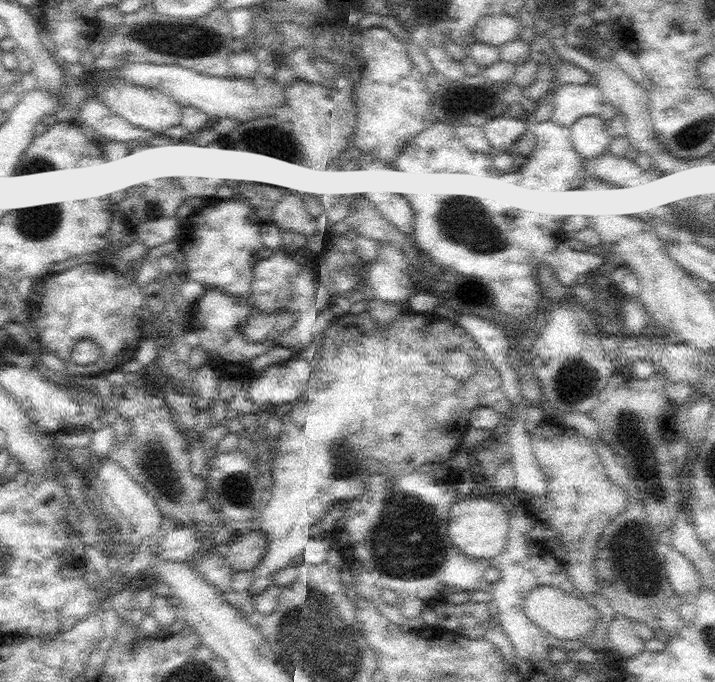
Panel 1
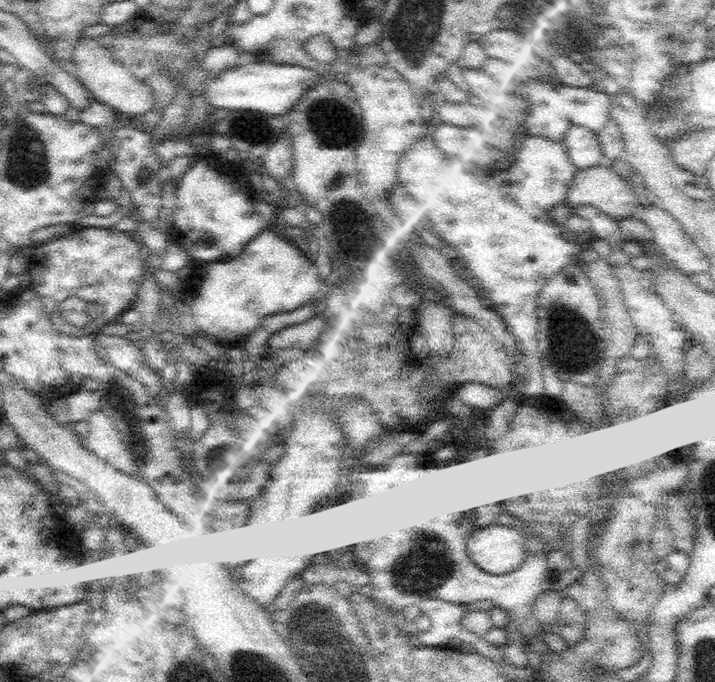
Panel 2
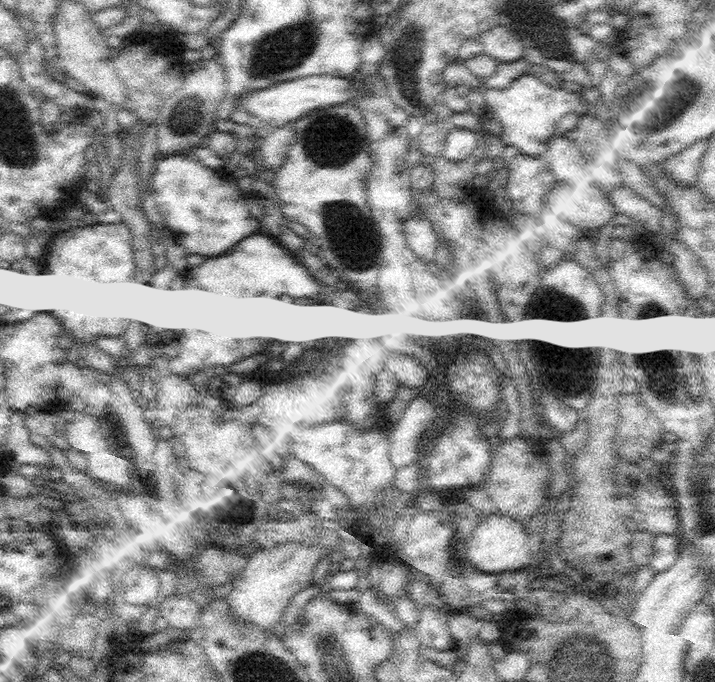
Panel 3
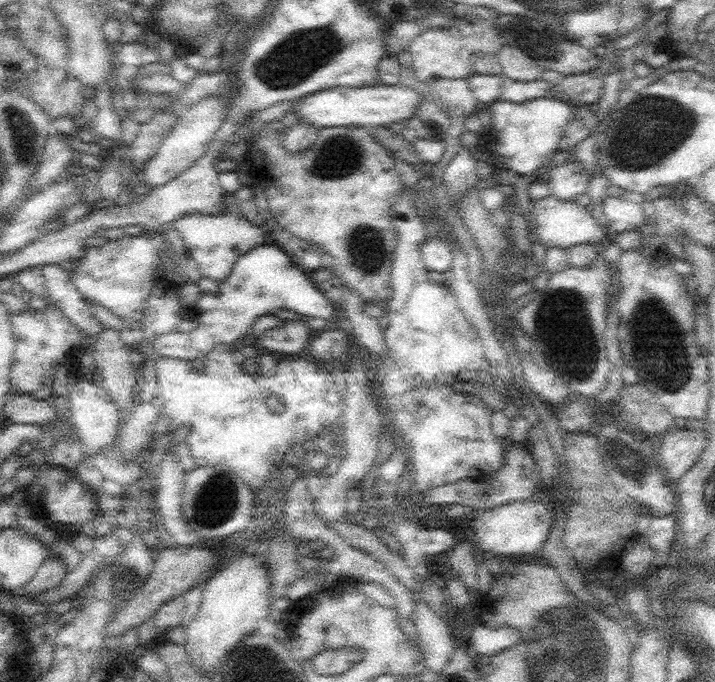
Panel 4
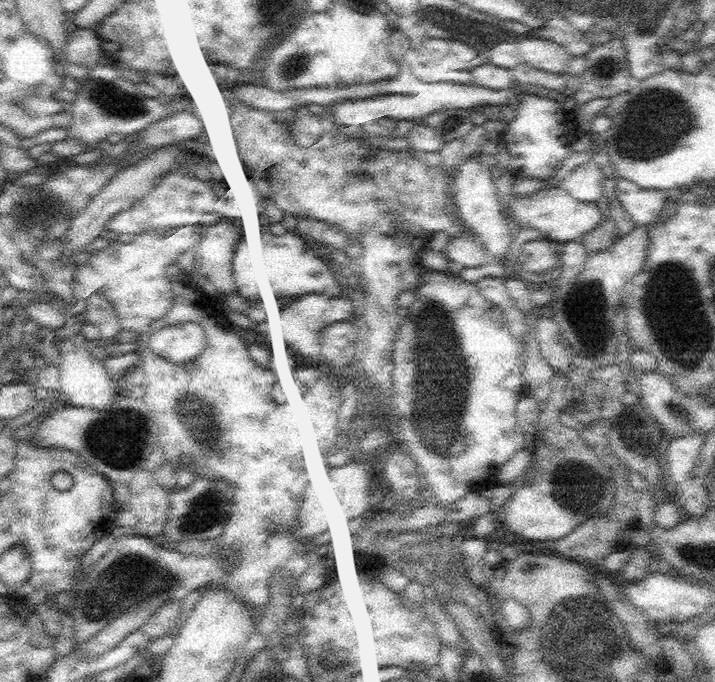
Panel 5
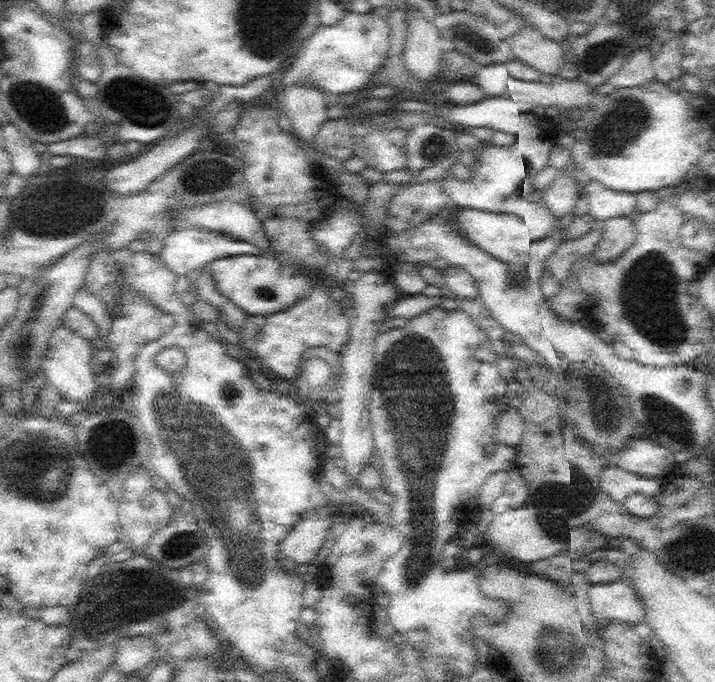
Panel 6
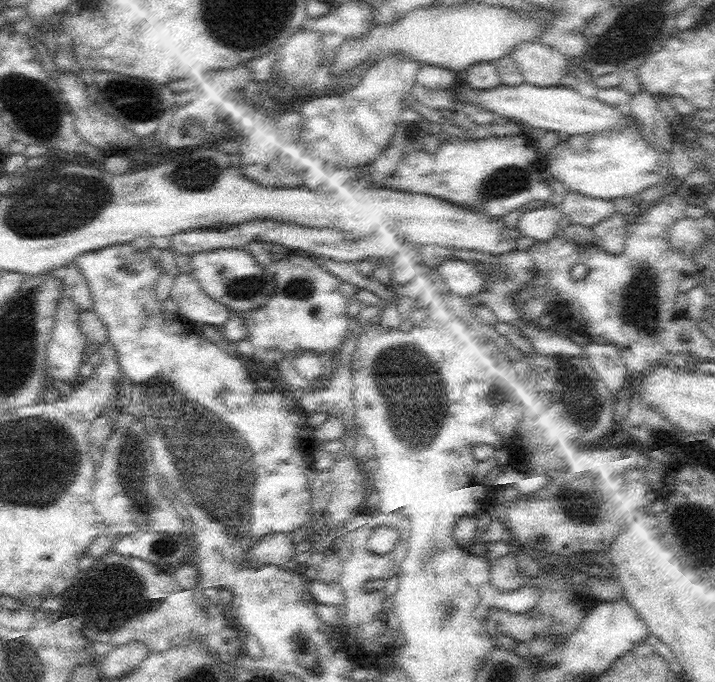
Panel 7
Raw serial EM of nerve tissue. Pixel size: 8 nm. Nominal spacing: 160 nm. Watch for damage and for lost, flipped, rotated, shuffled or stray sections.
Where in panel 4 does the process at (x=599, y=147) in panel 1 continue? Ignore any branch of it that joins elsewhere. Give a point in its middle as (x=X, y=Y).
(x=570, y=182)

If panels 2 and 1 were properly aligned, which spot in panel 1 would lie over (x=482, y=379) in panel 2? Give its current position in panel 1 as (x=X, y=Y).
(x=485, y=400)

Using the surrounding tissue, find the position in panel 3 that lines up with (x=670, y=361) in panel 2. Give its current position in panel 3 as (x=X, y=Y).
(x=665, y=399)

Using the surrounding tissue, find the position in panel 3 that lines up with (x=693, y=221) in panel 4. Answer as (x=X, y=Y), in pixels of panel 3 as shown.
(x=689, y=203)

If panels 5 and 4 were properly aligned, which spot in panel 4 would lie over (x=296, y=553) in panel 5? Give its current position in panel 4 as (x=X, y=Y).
(x=293, y=558)

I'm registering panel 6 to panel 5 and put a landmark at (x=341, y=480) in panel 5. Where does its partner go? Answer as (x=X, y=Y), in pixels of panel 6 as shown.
(x=324, y=501)

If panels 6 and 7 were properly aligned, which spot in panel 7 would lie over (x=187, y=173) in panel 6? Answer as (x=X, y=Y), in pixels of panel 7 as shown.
(x=180, y=169)

